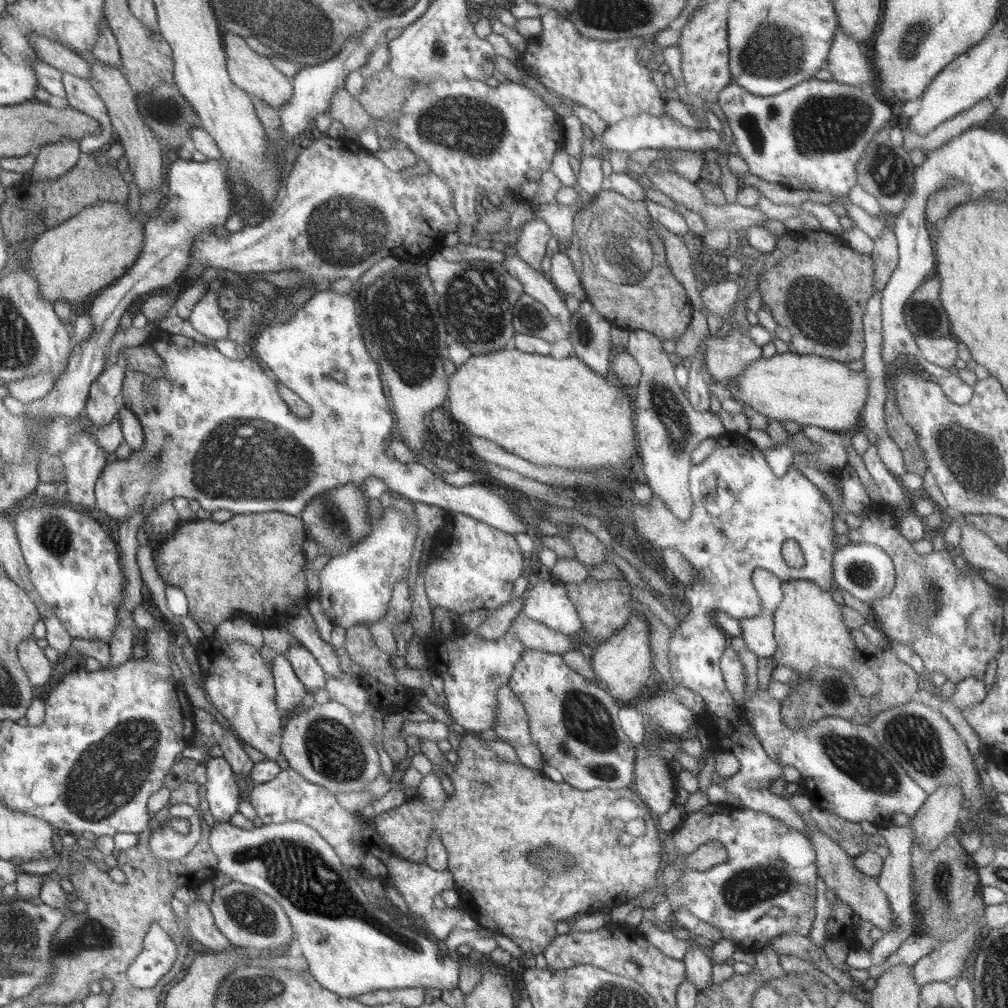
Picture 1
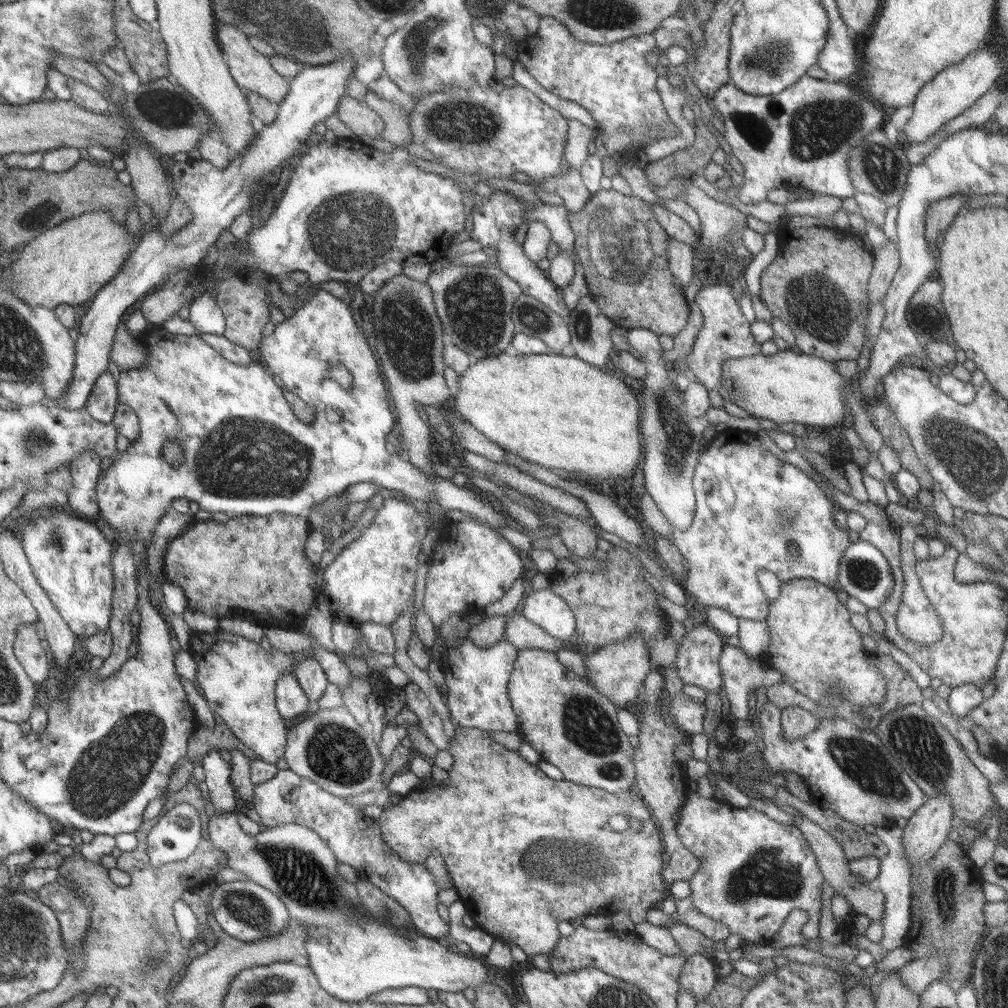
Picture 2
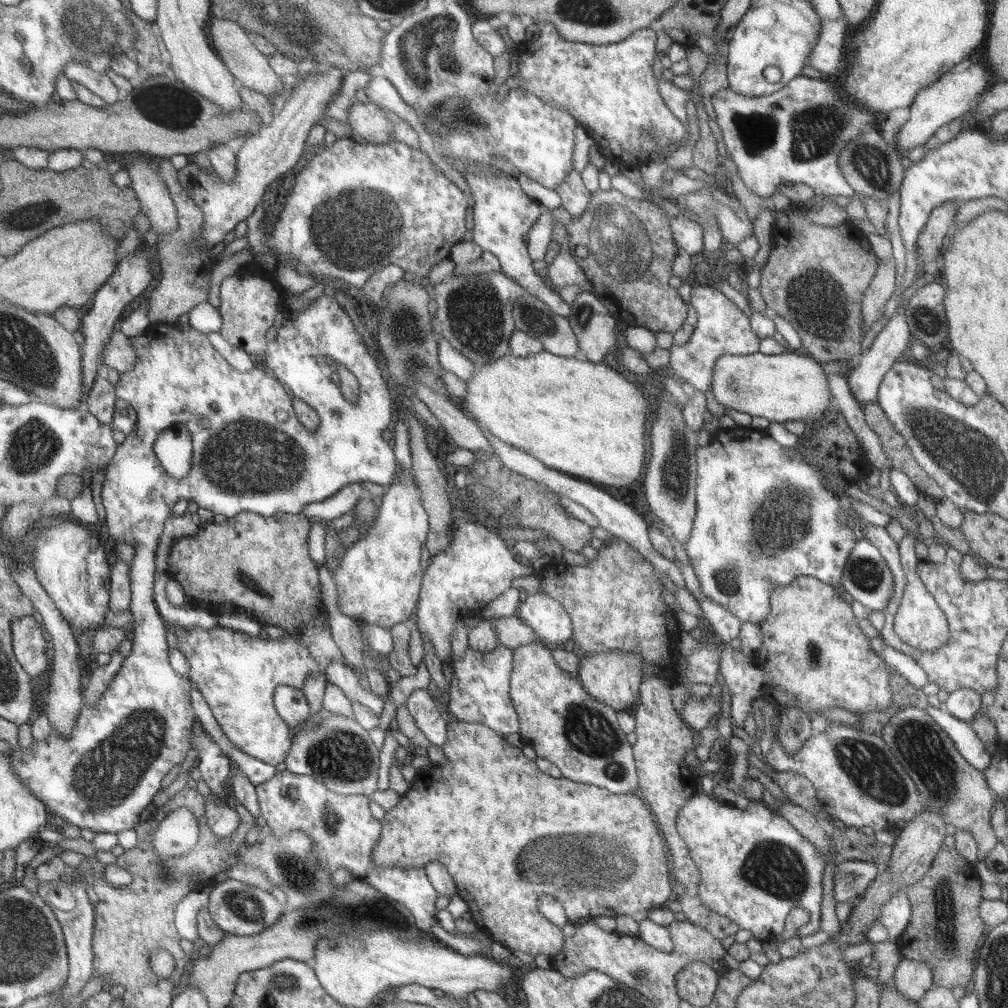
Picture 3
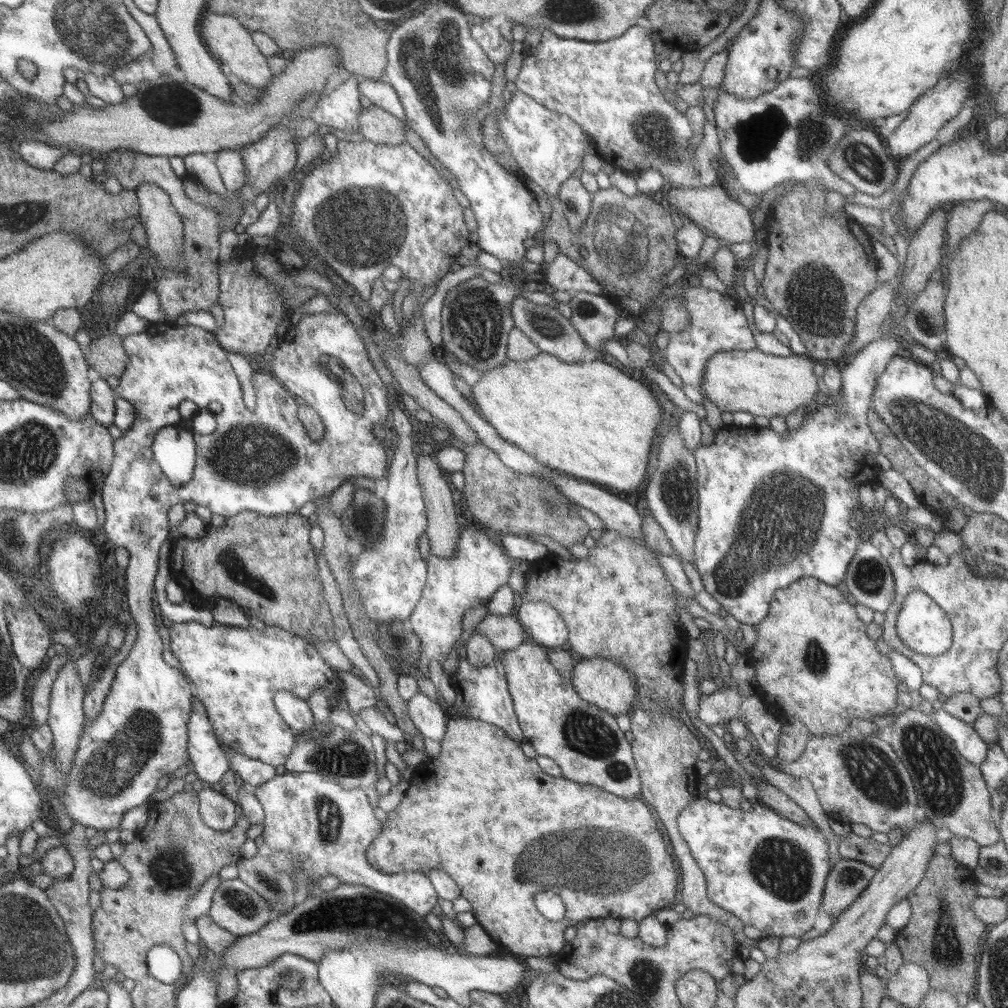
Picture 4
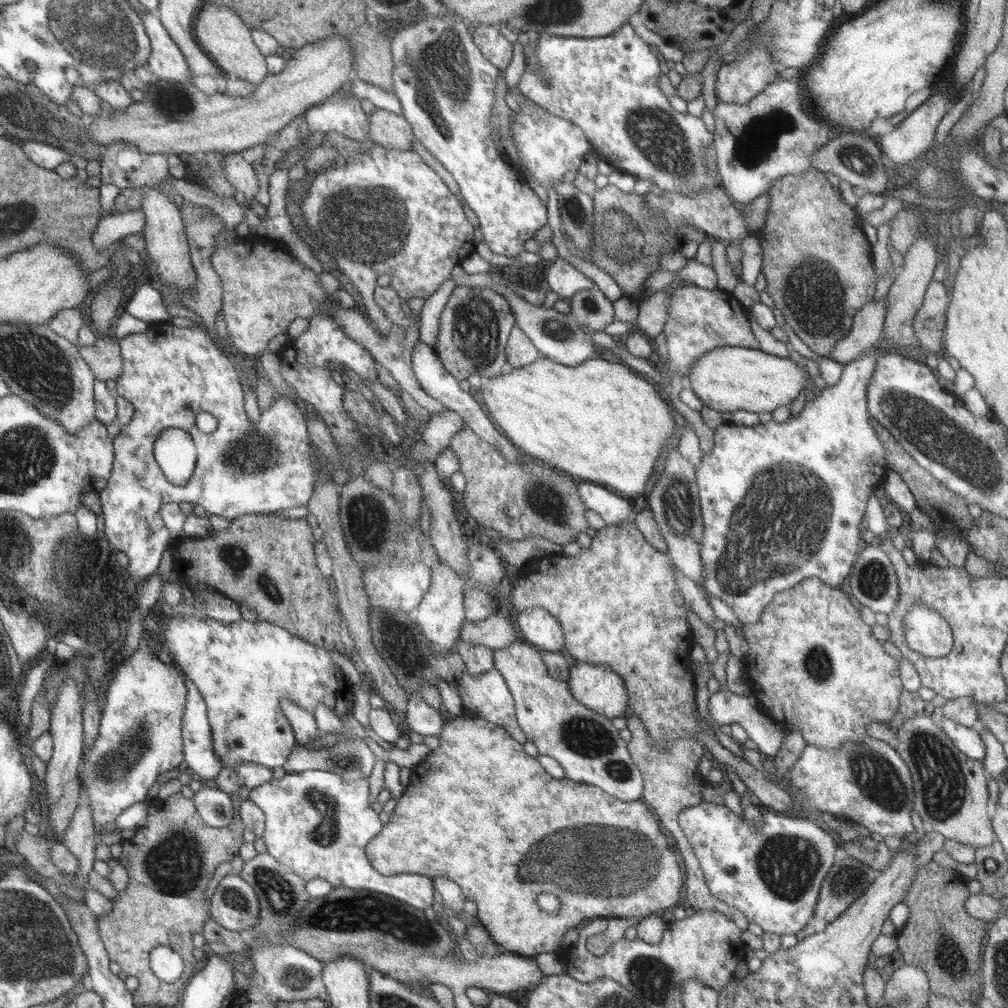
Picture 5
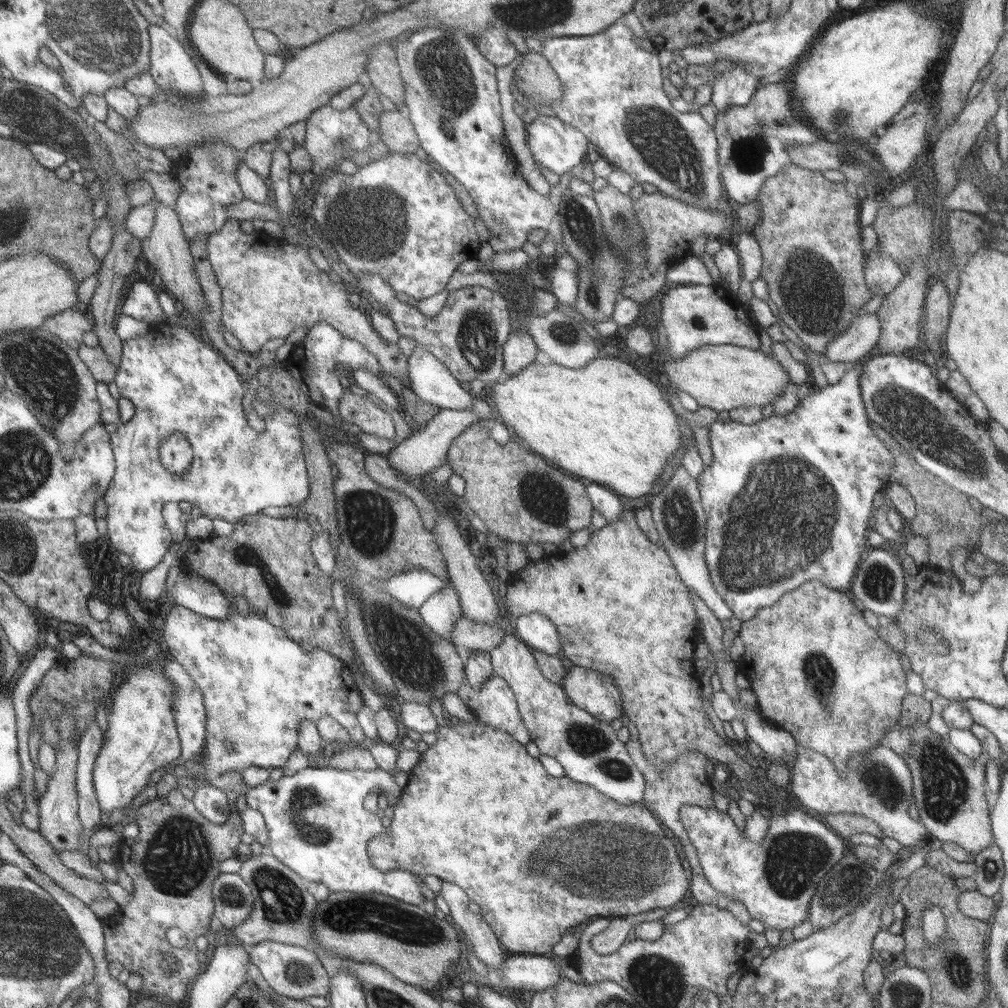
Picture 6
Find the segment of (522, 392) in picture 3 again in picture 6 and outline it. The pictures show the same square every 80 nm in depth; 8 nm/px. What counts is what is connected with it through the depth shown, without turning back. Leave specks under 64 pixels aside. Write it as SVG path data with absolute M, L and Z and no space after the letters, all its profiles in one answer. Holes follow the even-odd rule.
M598 356L585 368L578 370L565 368L546 360L535 360L520 373L496 383L492 396L487 398L494 406L494 421L513 428L518 443L530 452L552 460L554 466L560 464L566 472L574 476L598 482L620 496L638 498L650 492L652 484L658 480L668 462L682 448L682 434L678 418L670 404L664 400L660 388L638 372L638 366L623 362L617 356Z

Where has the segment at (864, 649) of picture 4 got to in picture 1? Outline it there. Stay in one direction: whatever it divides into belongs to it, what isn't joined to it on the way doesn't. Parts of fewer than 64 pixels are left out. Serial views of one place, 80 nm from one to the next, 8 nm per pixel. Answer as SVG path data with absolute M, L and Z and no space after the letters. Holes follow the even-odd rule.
M807 580L782 582L782 602L774 611L774 636L777 642L772 655L776 664L793 668L795 680L807 680L816 666L843 668L852 675L857 692L870 698L881 687L880 677L868 666L858 661L857 647L842 620L841 605L834 601L832 591L824 592L820 586Z

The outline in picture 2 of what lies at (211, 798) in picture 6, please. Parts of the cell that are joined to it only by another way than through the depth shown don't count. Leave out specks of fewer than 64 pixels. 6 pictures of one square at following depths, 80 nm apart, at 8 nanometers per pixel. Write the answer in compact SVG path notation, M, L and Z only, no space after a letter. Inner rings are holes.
M237 813L214 814L208 822L208 832L214 848L222 850L228 858L226 868L244 873L249 880L270 889L289 908L291 920L298 920L306 928L307 957L310 967L319 979L319 983L332 996L344 1002L363 1002L370 996L383 990L417 986L442 992L462 992L465 988L478 989L489 982L488 966L482 963L482 957L474 954L457 954L450 951L441 942L428 936L422 936L416 930L404 931L390 924L374 922L360 910L359 893L354 883L340 877L337 871L338 861L334 852L324 843L319 834L298 824L266 828L256 836L247 836L240 824Z

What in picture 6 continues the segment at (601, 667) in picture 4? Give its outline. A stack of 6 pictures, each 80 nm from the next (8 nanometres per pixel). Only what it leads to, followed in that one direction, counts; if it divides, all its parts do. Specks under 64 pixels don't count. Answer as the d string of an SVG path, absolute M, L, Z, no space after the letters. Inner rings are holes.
M572 664L567 674L564 675L562 687L572 704L590 712L598 720L610 723L613 720L624 718L622 692L613 683L612 677L607 674Z

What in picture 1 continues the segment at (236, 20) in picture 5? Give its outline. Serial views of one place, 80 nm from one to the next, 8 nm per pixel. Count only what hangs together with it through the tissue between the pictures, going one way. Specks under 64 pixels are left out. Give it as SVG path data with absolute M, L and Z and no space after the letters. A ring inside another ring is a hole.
M231 30L225 31L224 44L227 49L228 72L235 84L249 93L252 98L259 98L276 110L286 107L294 95L290 86L290 77L284 76L284 73L275 67L271 57L257 53L248 43L247 38Z

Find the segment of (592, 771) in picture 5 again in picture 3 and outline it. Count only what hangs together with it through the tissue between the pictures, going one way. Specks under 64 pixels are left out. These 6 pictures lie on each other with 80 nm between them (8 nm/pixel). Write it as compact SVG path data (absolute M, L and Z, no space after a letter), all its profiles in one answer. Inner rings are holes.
M542 643L527 644L514 649L510 697L522 725L522 730L519 731L522 742L530 745L538 757L553 762L567 780L604 788L616 795L634 793L639 786L639 776L636 776L634 768L635 756L632 756L632 744L628 744L626 734L618 726L616 710L594 700L577 676L559 667L552 650L553 648Z

